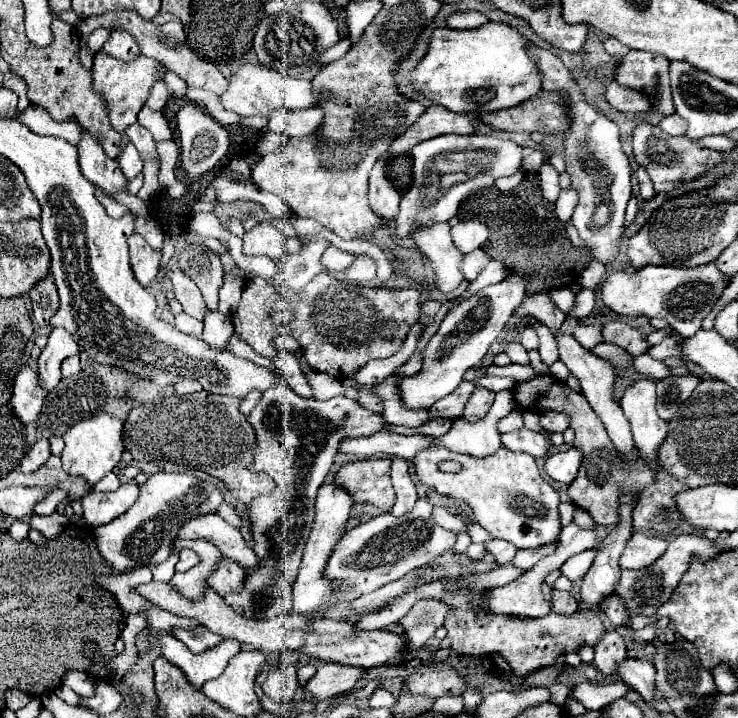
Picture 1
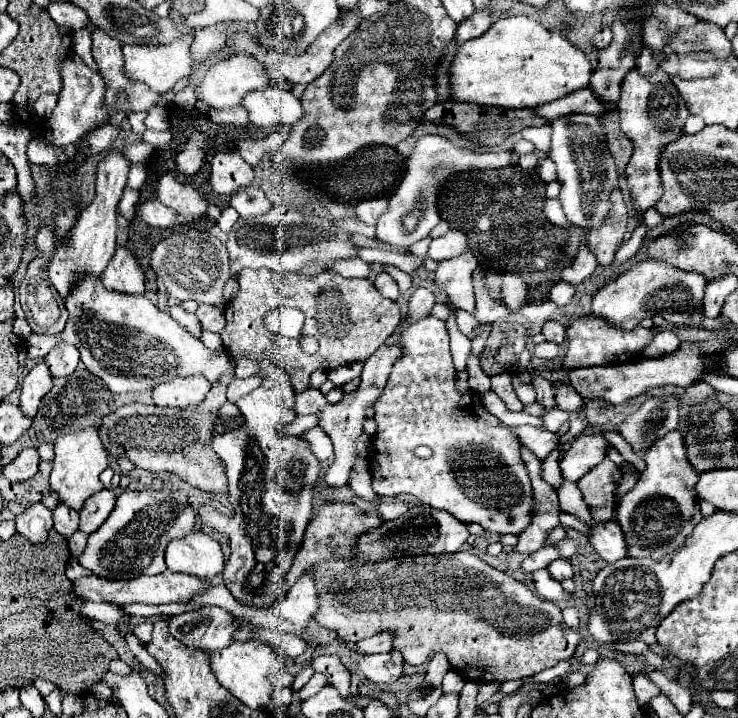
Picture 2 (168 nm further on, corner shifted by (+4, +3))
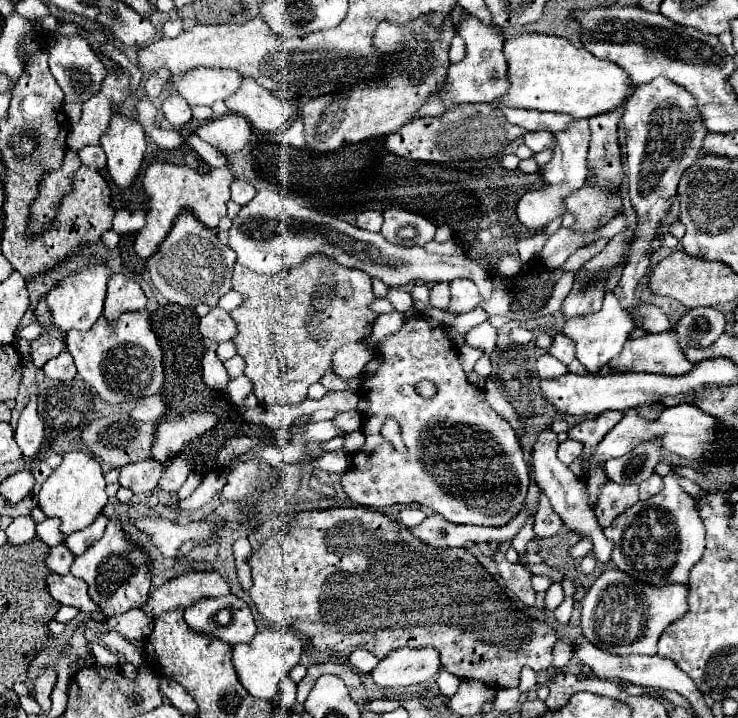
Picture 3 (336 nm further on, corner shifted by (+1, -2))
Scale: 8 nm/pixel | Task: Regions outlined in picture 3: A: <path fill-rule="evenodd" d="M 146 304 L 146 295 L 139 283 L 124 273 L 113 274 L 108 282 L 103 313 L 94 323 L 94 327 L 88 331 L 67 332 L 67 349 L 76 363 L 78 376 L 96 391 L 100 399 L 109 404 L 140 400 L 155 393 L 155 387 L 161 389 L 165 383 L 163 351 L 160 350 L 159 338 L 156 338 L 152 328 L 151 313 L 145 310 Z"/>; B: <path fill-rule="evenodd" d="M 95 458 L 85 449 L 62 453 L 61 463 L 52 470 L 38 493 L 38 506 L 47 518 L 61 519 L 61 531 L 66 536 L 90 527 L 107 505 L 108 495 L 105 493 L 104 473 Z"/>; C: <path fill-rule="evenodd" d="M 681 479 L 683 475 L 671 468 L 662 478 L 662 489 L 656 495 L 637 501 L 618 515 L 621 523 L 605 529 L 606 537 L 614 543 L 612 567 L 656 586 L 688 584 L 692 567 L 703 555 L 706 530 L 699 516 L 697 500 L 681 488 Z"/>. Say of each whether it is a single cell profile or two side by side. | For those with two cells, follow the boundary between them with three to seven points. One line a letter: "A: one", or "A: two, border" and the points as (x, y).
A: two, border (144, 310), (124, 311), (116, 318), (111, 319), (107, 319), (102, 313)
B: one
C: one

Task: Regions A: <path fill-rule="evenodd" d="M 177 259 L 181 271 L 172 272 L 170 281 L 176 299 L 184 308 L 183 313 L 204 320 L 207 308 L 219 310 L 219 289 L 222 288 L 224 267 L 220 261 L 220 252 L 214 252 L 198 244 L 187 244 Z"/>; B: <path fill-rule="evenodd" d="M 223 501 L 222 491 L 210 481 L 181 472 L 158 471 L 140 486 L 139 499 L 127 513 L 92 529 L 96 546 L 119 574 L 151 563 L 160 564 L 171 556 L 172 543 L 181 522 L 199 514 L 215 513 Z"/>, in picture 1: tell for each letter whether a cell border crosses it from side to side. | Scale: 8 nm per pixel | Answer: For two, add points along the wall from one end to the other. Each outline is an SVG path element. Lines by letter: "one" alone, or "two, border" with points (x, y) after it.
A: two, border (181, 271), (197, 286), (207, 307)
B: one

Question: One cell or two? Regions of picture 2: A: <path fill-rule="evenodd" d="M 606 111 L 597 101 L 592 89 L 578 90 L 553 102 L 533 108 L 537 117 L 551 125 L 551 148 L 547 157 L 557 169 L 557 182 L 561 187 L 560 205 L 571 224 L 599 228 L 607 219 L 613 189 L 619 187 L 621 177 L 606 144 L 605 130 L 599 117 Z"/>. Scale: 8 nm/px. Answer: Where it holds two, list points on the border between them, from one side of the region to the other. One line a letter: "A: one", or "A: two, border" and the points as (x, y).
A: two, border (598, 117), (594, 114), (569, 113), (566, 116), (556, 118), (550, 124)

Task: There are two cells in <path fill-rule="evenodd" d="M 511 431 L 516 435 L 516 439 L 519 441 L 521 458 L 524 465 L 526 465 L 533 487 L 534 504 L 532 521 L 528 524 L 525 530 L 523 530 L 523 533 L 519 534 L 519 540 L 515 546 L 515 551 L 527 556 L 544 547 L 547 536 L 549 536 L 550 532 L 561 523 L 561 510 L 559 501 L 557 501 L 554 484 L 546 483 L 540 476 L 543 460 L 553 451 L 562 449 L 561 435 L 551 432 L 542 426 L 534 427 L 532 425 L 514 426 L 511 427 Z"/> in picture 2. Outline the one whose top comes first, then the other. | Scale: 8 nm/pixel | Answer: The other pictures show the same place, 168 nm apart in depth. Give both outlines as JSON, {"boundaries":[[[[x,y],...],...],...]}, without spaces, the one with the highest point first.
{"boundaries":[[[[518,425],[511,427],[519,443],[522,443],[540,460],[544,460],[553,451],[562,449],[561,435],[542,426]]],[[[519,443],[519,448],[532,483],[534,504],[532,521],[519,534],[515,551],[527,556],[545,546],[547,536],[561,523],[561,510],[554,484],[546,483],[540,476],[543,460],[538,459],[526,445]]]]}

